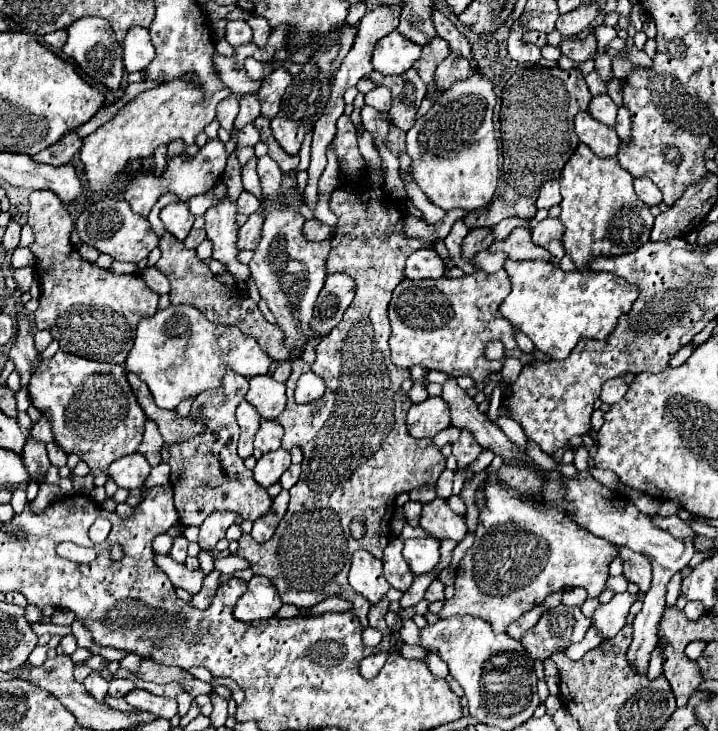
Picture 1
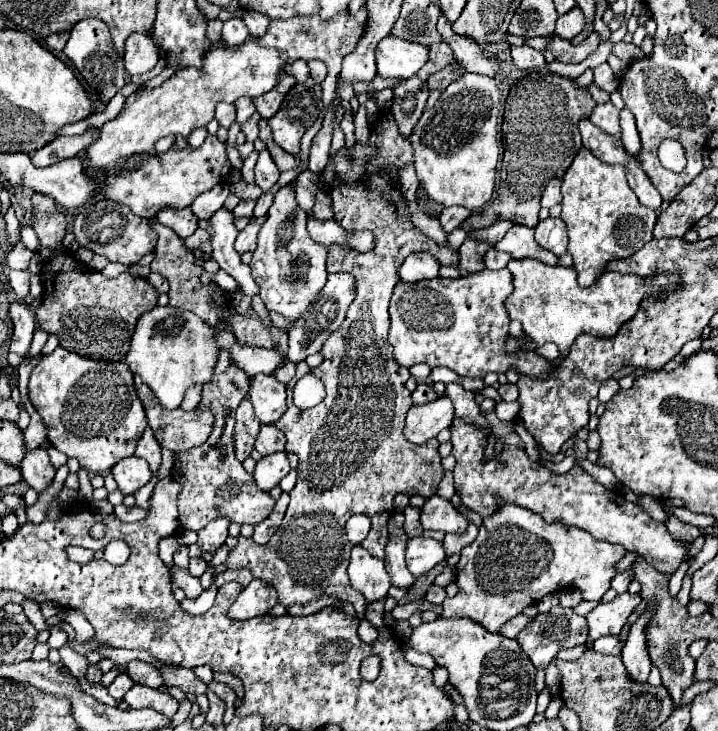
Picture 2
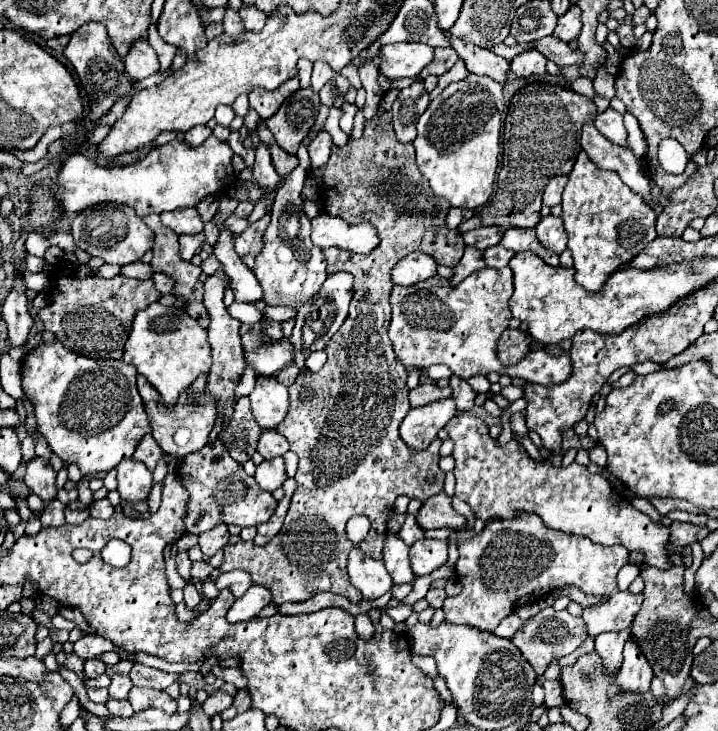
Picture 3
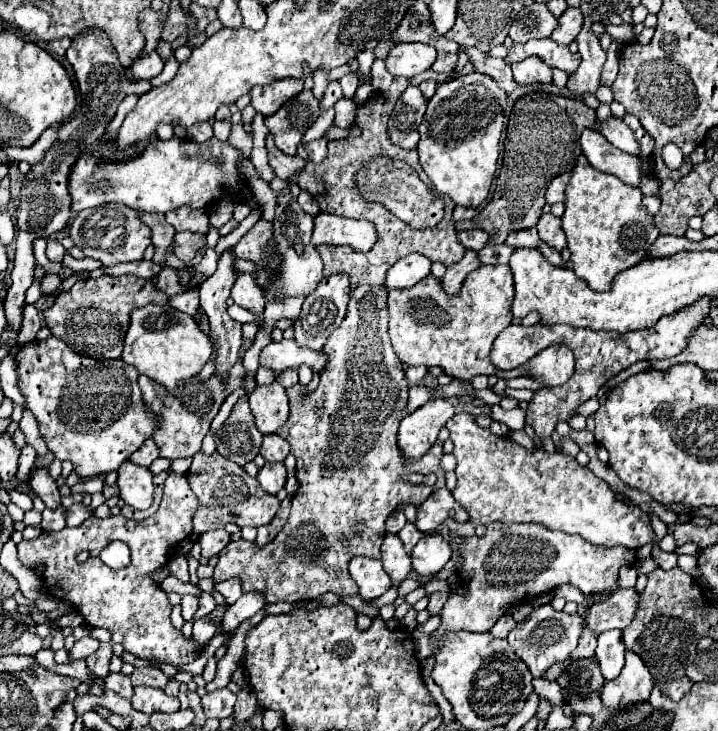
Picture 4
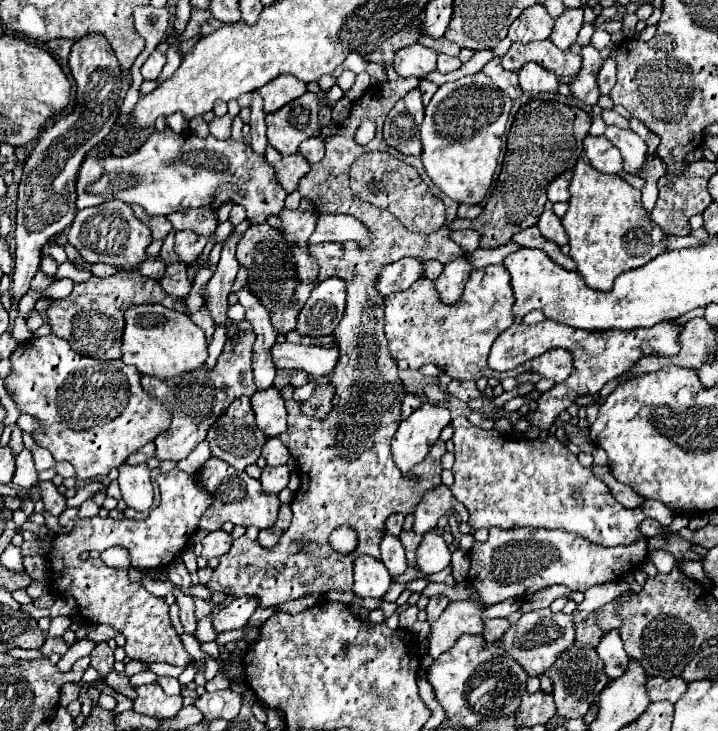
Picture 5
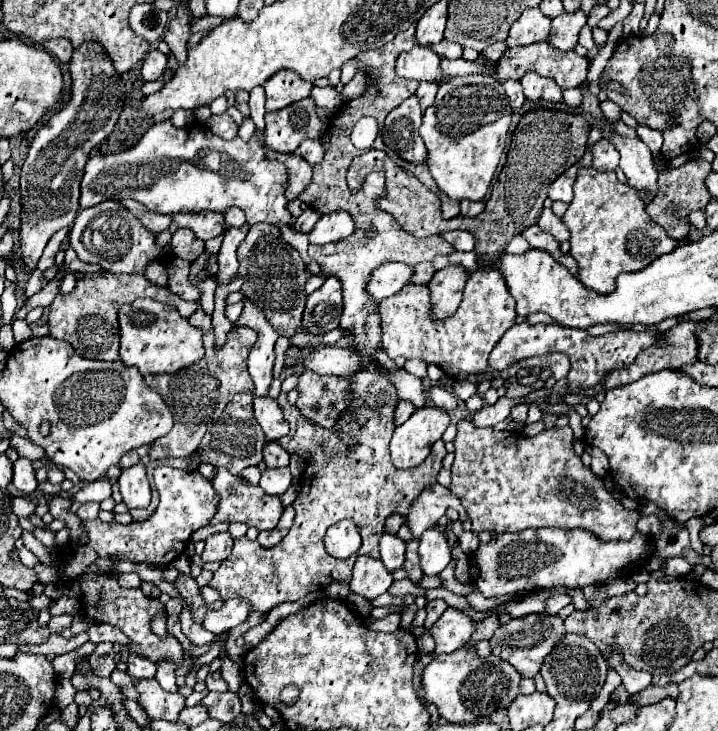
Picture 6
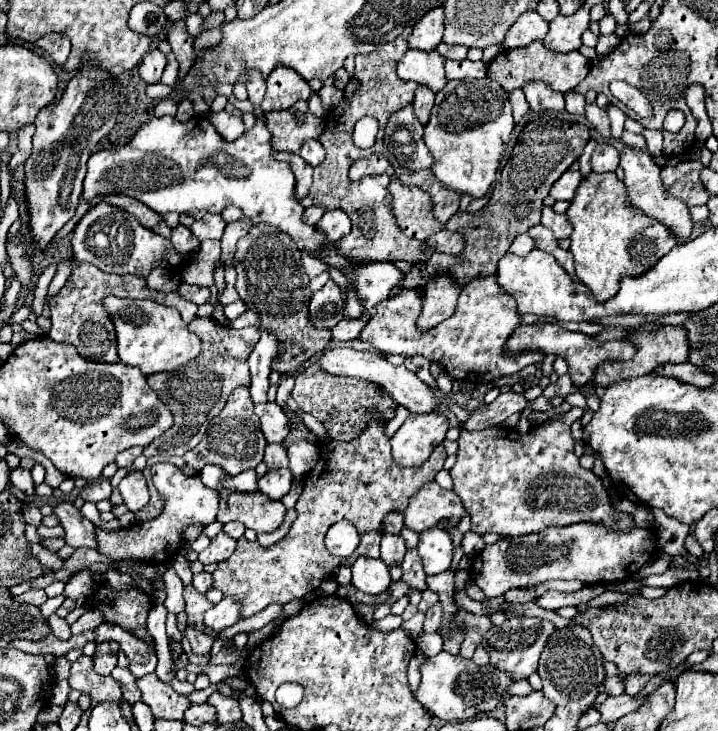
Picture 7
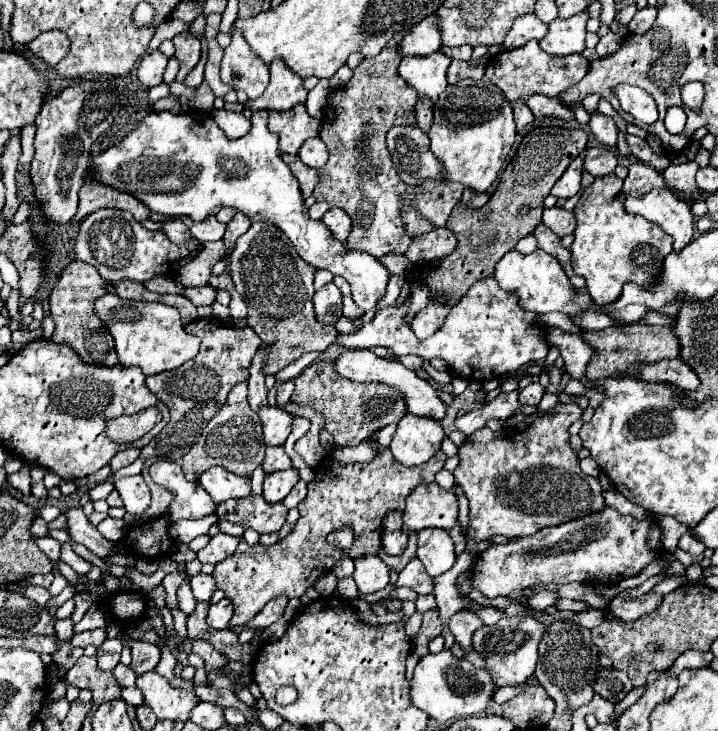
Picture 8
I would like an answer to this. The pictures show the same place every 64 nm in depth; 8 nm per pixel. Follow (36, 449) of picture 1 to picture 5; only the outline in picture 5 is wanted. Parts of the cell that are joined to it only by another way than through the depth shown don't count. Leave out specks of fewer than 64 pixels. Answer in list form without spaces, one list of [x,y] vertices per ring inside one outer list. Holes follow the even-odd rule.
[[[38,482],[36,484],[40,488],[40,494],[42,494],[42,500],[46,504],[46,510],[54,516],[60,516],[62,510],[66,508],[66,498],[58,492],[58,488],[52,484],[52,482]]]

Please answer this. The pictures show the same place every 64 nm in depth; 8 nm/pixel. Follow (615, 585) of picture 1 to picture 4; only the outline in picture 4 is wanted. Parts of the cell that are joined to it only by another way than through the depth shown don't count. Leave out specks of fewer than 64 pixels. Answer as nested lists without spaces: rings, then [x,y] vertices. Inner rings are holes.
[[[623,566],[619,570],[618,584],[621,588],[633,588],[637,580],[638,572],[634,566]]]

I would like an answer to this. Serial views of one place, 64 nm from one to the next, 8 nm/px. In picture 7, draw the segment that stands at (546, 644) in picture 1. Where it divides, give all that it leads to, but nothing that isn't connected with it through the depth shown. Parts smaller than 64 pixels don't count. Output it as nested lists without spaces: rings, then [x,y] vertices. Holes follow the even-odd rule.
[[[516,616],[506,620],[502,626],[488,630],[482,644],[486,646],[490,654],[490,662],[502,670],[508,670],[514,680],[524,680],[530,674],[538,670],[538,660],[542,650],[546,648],[548,638],[556,632],[556,626],[550,620],[540,618],[528,618],[528,616]]]

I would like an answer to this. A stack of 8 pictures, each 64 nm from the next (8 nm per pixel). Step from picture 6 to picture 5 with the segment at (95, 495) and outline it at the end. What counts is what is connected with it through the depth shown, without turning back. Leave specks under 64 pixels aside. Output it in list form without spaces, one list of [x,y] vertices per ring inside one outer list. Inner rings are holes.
[[[88,482],[86,486],[78,488],[78,492],[76,492],[72,498],[66,498],[66,506],[68,506],[68,508],[78,508],[84,500],[92,498],[96,492],[100,492],[100,490],[104,490],[104,488],[106,488],[106,486],[104,486],[102,482]]]

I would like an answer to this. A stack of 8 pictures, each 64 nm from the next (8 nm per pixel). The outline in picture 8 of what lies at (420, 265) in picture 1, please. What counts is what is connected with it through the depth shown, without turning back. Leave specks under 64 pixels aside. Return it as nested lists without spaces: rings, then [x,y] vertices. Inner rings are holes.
[[[150,112],[142,124],[130,132],[118,146],[108,148],[102,154],[92,156],[90,178],[96,184],[104,184],[122,192],[132,194],[140,202],[144,202],[152,212],[170,214],[170,216],[190,216],[192,220],[204,220],[206,216],[216,214],[224,206],[234,206],[244,212],[252,222],[270,222],[278,226],[294,244],[298,254],[314,268],[330,270],[332,274],[340,274],[352,286],[354,302],[364,310],[374,310],[374,306],[384,298],[386,286],[390,280],[390,270],[376,258],[364,252],[350,252],[346,246],[328,234],[326,226],[320,220],[308,218],[308,208],[298,190],[298,180],[292,176],[288,164],[280,158],[278,138],[268,130],[268,112],[252,112],[252,128],[246,136],[228,140],[224,132],[218,128],[210,114],[200,112],[198,118],[194,114],[170,114],[170,112]]]

